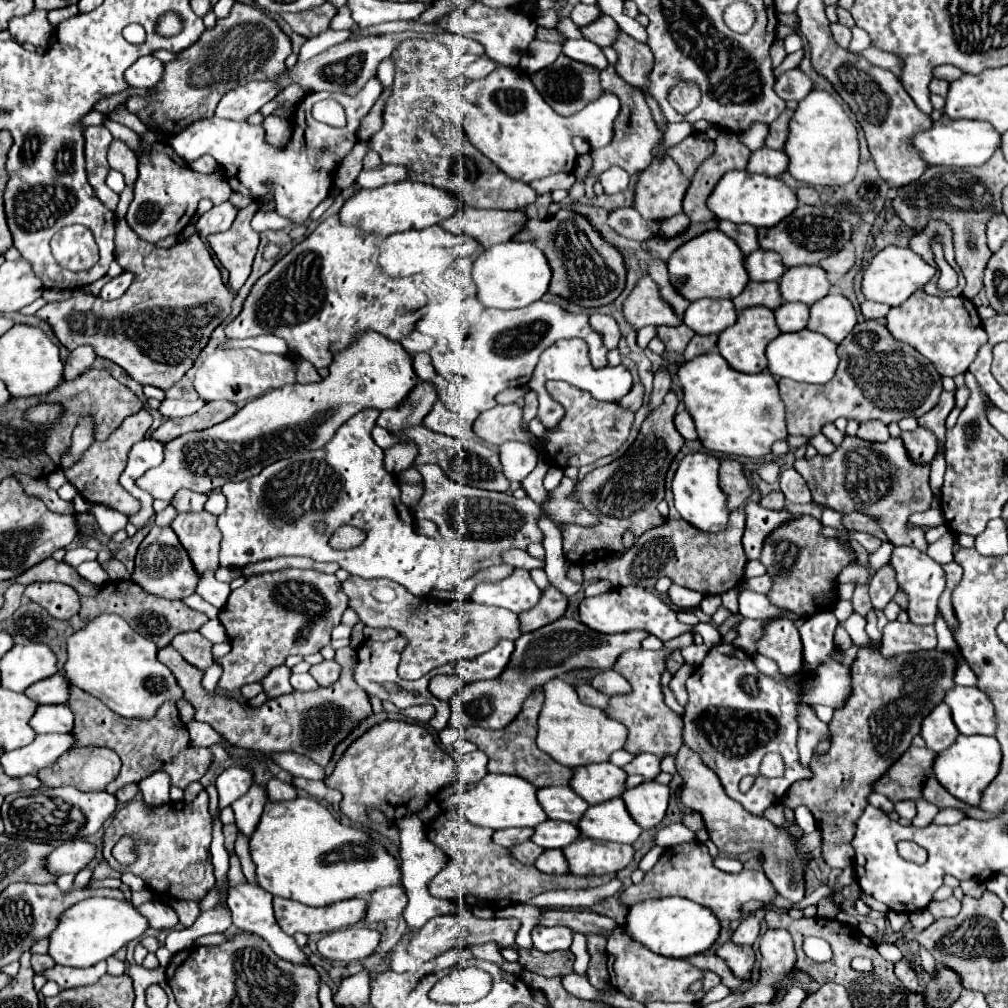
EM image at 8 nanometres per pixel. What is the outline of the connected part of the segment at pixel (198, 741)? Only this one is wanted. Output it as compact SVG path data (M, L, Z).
M189 720L187 722L187 730L189 730L189 746L213 746L213 744L225 744L221 740L221 736L211 728L207 726L205 722L199 722L199 720Z

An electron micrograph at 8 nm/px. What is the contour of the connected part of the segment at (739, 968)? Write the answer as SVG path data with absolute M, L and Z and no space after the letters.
M727 940L717 948L717 956L721 956L735 976L747 980L751 976L751 968L755 962L755 952L751 946L739 946L733 940Z

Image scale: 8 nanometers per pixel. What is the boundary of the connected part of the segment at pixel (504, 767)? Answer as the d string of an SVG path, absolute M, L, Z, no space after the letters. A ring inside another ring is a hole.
M537 688L527 698L527 702L523 704L523 710L519 712L517 720L513 720L505 730L483 730L479 726L465 728L465 738L471 740L473 744L477 744L477 748L483 750L489 756L487 770L491 774L513 774L513 776L521 776L527 782L531 782L535 788L545 788L545 786L555 786L555 784L567 784L569 782L571 770L565 768L565 766L561 766L559 762L555 762L547 754L543 754L537 748L537 744L535 744L537 716L541 712L541 706L543 706L543 692L541 692L541 688Z

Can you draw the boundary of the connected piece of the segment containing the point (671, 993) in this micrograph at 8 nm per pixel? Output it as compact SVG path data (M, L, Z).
M623 928L615 930L615 934L611 934L611 938L607 940L607 968L609 968L611 984L619 992L623 992L627 998L633 998L643 1004L685 1002L687 1000L687 994L685 994L687 984L693 984L697 978L705 978L705 988L697 994L689 994L689 1002L699 1002L713 986L717 986L721 982L717 974L703 972L703 970L687 964L687 960L673 960L673 958L653 954L645 946L639 946L637 942L627 938Z

